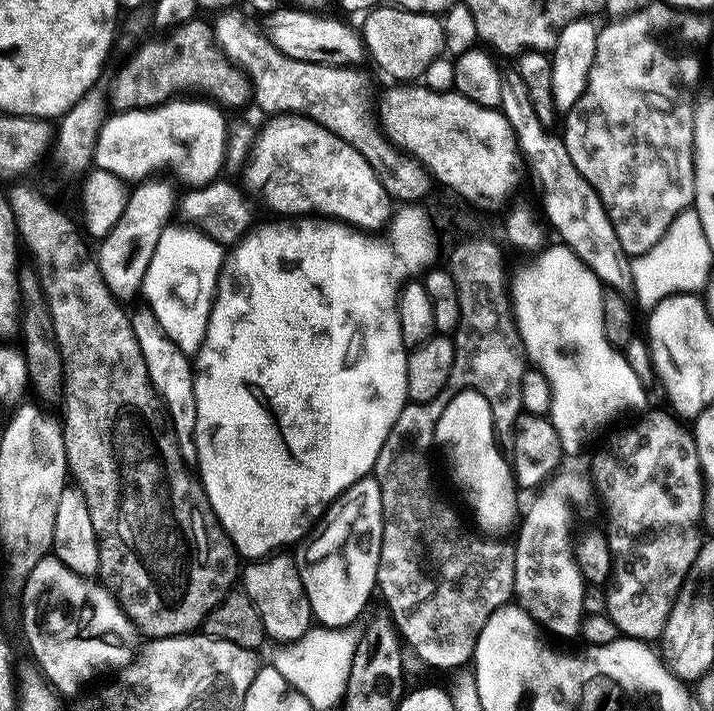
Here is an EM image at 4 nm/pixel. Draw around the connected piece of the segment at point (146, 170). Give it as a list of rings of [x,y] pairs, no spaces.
[[[173,98],[157,108],[139,108],[133,112],[117,112],[105,119],[96,138],[95,167],[110,170],[110,174],[125,182],[139,182],[151,177],[158,168],[173,168],[177,181],[185,180],[188,186],[203,186],[221,175],[227,146],[229,121],[215,103],[204,98]]]

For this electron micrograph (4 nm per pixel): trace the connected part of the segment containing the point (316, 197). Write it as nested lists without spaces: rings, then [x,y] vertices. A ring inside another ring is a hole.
[[[284,114],[279,118],[272,118],[268,125],[259,129],[255,146],[252,149],[251,156],[247,162],[242,180],[248,183],[247,191],[260,192],[260,196],[273,208],[276,212],[281,212],[281,217],[284,218],[331,218],[339,223],[347,226],[351,226],[356,230],[363,230],[365,233],[372,234],[375,228],[380,228],[389,223],[394,215],[394,201],[391,196],[388,195],[387,190],[382,186],[382,182],[377,179],[376,172],[373,171],[372,167],[360,157],[360,153],[354,151],[349,144],[344,141],[337,139],[332,132],[328,132],[321,124],[314,124],[307,118],[293,118],[291,115]]]

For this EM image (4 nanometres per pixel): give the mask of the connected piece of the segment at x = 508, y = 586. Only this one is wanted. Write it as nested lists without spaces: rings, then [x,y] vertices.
[[[443,391],[430,402],[405,404],[386,442],[382,442],[382,450],[374,469],[384,507],[384,533],[376,586],[379,595],[384,595],[384,600],[388,603],[387,615],[391,616],[401,641],[407,647],[408,644],[412,647],[413,654],[432,668],[459,670],[471,661],[478,634],[482,626],[486,626],[486,618],[490,618],[494,610],[513,599],[514,548],[511,543],[503,544],[500,540],[487,540],[486,537],[479,536],[470,530],[467,523],[460,527],[456,536],[448,532],[448,520],[444,520],[444,516],[450,508],[448,504],[444,504],[444,496],[436,485],[431,452],[432,448],[434,452],[436,444],[438,418],[442,418],[442,410],[446,410],[449,399],[449,393]]]

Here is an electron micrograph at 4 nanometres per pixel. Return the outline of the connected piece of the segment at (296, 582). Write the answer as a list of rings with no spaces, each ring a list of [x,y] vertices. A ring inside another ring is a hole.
[[[273,554],[263,560],[245,563],[242,568],[242,591],[250,598],[250,602],[254,602],[258,618],[262,618],[265,637],[269,641],[280,640],[276,642],[281,645],[291,644],[293,640],[302,638],[302,634],[306,634],[314,624],[296,561],[291,555],[284,555],[288,554]]]

